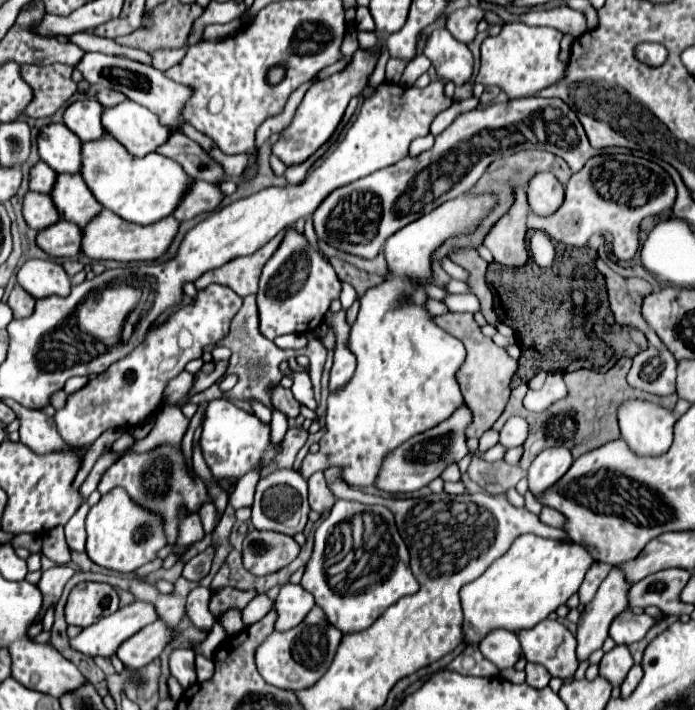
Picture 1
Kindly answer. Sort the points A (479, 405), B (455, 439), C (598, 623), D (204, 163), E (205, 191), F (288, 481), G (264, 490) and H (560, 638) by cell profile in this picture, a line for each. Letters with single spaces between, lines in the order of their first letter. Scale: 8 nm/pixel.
A
B
C
D
E
F G
H

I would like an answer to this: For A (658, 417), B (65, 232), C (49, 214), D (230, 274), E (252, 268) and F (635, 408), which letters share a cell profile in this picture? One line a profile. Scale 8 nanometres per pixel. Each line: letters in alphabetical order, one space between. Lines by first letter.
A F
B
C
D E

